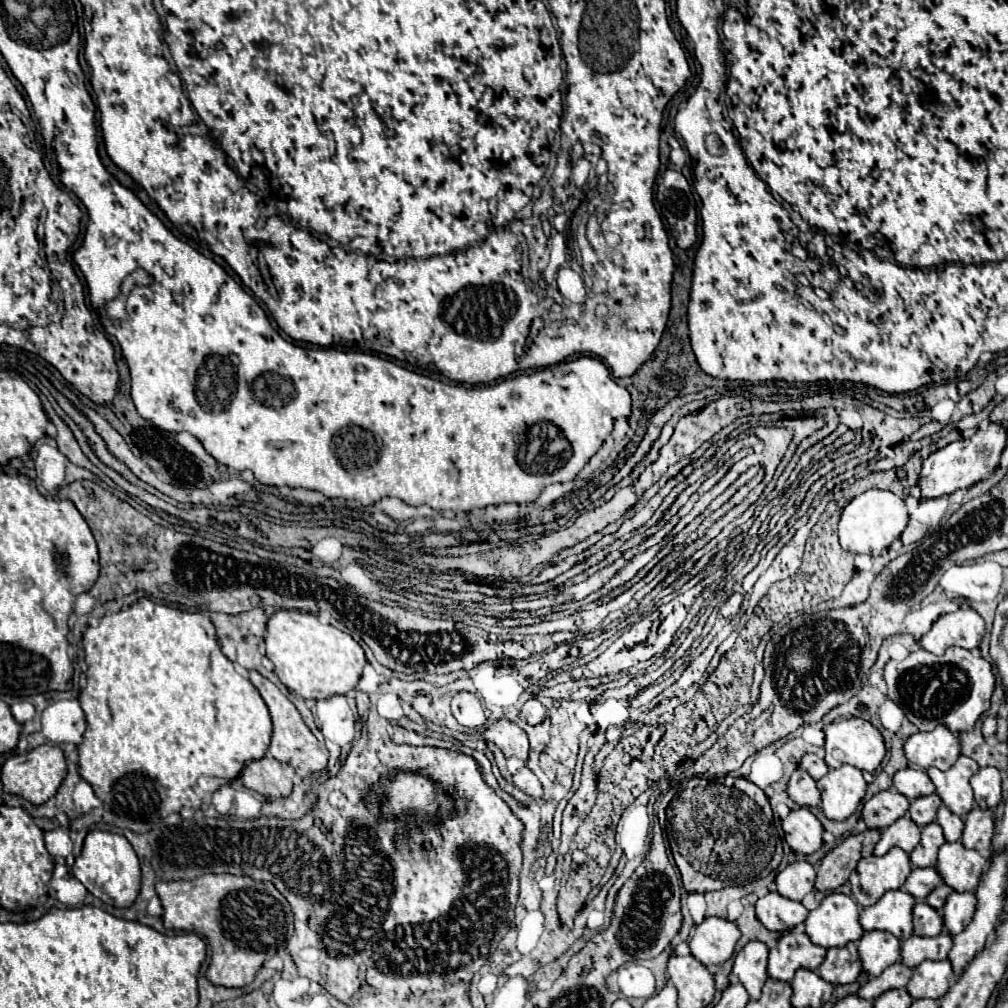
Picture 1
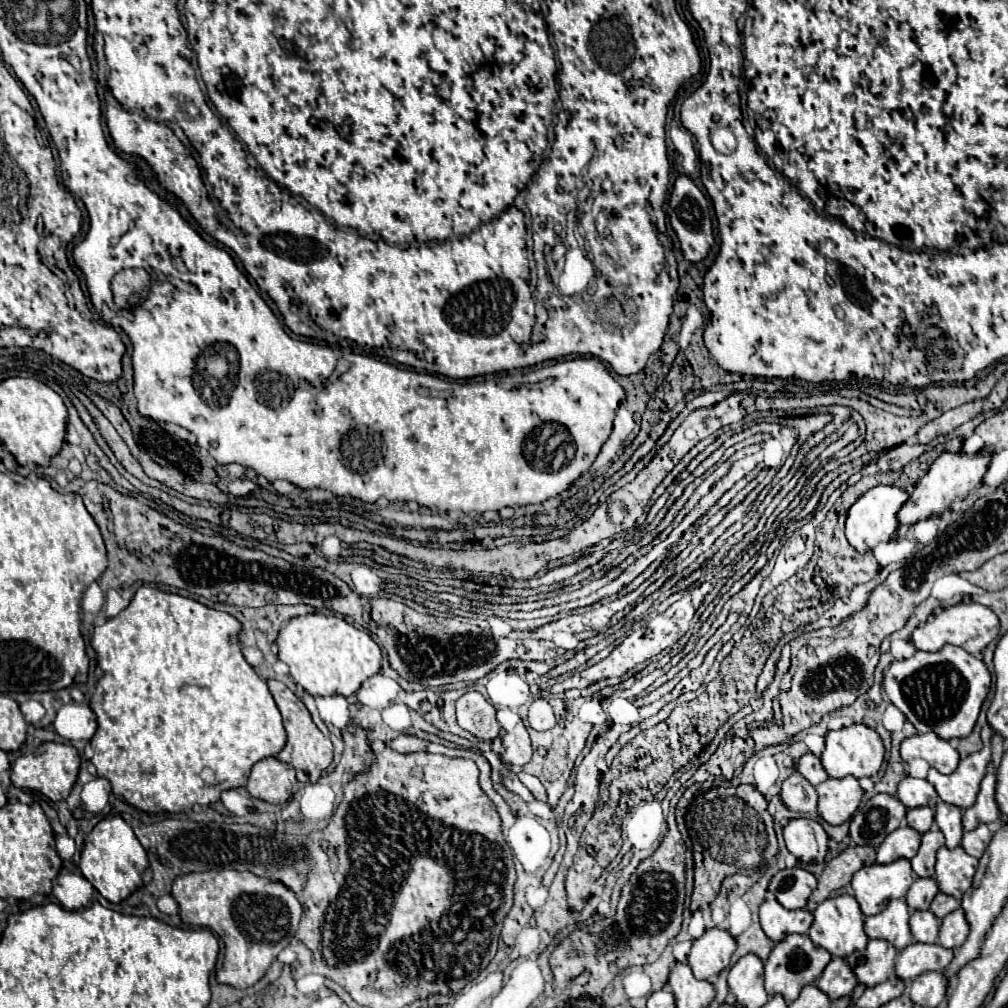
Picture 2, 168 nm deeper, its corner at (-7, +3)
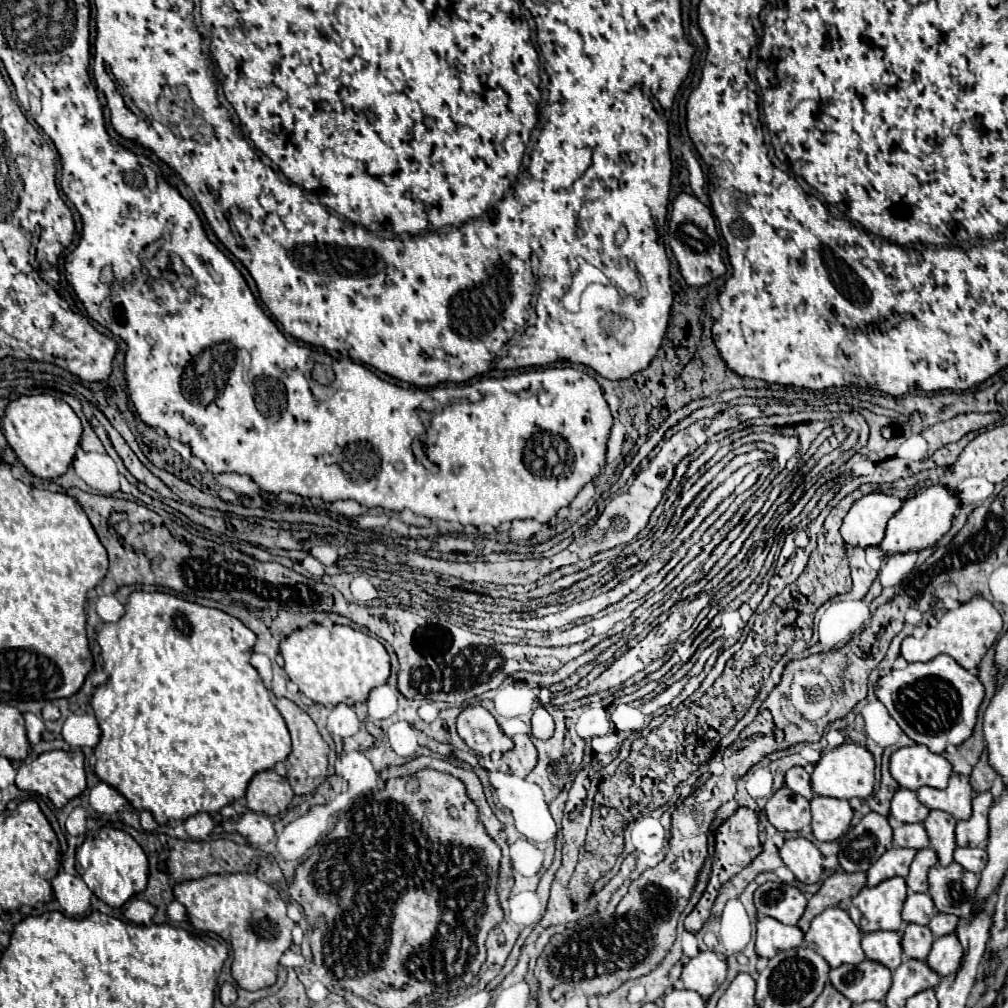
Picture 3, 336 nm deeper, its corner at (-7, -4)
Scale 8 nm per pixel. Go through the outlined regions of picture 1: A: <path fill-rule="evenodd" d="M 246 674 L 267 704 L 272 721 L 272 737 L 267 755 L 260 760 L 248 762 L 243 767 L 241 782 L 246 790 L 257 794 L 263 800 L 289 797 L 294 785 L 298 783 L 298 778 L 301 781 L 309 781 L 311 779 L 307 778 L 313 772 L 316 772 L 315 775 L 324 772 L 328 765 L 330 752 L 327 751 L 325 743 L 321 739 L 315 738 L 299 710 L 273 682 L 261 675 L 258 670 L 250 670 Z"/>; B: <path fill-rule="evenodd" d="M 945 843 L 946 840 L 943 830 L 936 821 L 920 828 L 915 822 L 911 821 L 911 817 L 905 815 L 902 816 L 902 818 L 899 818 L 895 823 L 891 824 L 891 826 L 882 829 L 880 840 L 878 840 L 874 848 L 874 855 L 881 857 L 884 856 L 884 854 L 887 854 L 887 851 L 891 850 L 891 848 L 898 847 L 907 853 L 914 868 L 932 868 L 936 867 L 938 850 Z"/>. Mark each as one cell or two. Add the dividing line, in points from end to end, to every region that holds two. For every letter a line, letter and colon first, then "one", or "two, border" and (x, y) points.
A: two, border (267, 754), (289, 765), (294, 770), (297, 778)
B: two, border (921, 828), (918, 844), (907, 854)

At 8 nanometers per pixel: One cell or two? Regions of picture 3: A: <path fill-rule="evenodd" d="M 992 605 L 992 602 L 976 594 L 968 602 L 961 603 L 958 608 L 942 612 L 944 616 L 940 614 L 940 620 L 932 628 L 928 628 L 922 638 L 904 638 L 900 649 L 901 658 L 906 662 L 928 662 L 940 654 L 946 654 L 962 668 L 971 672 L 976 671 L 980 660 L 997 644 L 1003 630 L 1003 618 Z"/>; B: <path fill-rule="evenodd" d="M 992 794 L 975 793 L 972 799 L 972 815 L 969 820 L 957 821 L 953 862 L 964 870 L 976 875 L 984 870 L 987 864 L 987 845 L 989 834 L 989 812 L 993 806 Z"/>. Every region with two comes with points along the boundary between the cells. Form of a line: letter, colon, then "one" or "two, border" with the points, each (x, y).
A: one
B: two, border (957, 847), (966, 845), (984, 847)

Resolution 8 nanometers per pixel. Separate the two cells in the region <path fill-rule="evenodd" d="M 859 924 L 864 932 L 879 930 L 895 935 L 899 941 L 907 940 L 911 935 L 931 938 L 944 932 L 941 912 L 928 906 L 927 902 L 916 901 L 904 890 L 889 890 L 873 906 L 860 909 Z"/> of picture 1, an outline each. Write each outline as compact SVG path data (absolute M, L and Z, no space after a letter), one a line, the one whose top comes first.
M889 890L873 906L860 909L859 924L864 932L879 930L895 935L899 941L913 935L915 898L904 890Z
M916 901L912 922L915 936L931 938L944 932L941 912L931 908L924 901Z

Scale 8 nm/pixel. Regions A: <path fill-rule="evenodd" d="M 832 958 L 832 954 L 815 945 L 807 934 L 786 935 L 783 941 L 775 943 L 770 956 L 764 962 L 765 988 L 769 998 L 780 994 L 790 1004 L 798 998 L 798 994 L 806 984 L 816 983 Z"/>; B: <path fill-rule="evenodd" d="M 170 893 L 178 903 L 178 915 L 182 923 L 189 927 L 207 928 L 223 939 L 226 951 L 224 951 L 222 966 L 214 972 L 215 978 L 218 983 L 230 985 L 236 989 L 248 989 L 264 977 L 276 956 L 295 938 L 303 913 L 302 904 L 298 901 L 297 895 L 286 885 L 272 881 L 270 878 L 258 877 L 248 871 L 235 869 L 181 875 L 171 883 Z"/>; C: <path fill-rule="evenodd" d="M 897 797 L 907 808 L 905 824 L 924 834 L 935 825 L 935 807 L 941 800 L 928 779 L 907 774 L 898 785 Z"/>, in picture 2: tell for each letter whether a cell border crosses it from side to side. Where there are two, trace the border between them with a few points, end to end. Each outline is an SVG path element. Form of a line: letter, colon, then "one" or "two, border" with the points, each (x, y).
A: one
B: one
C: two, border (934, 808), (928, 804), (923, 804), (907, 810)

